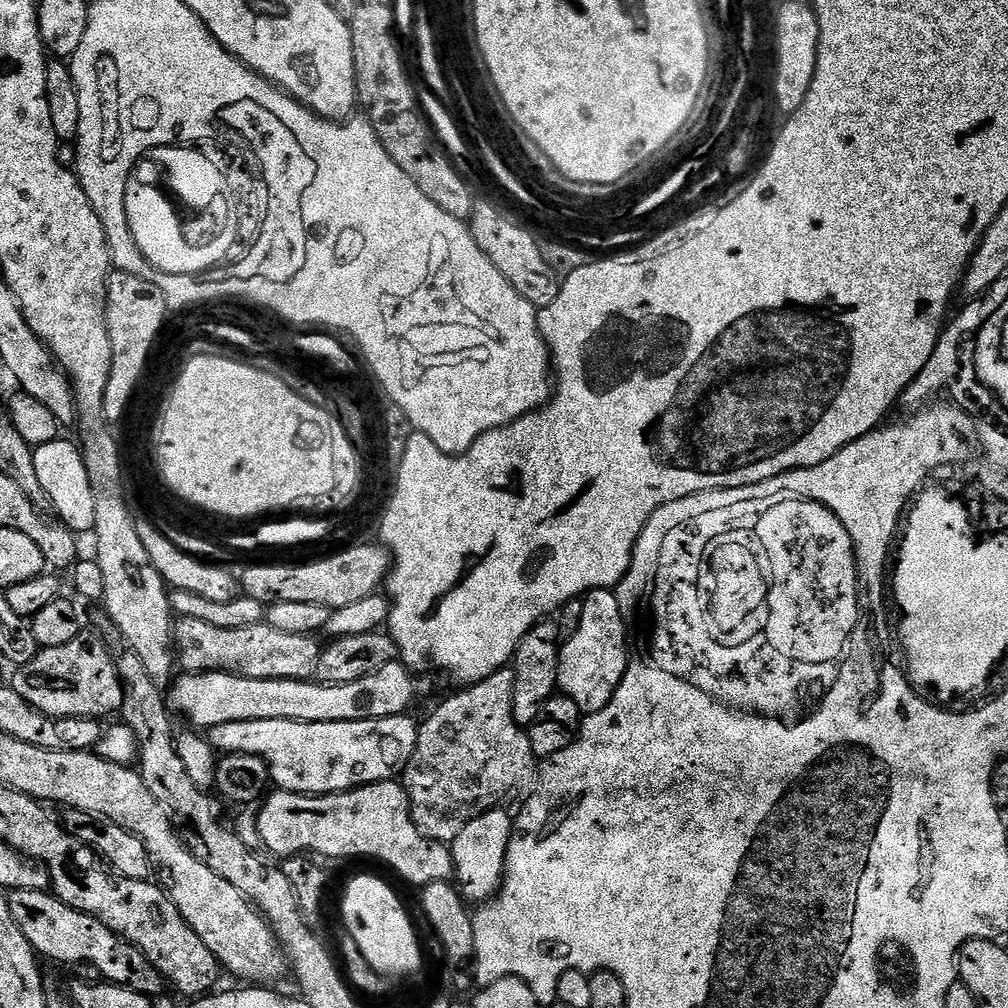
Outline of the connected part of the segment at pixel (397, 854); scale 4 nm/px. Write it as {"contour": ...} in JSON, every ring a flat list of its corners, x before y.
{"contour":[[396,780,368,784,364,788,353,788,350,792,335,792,332,796,303,796,297,792,272,790,263,797,259,808,256,832,260,835,261,842,274,855,280,856,279,858,301,854,315,854,320,858,333,856,336,860,344,860,347,856,369,856,372,860,389,864,402,879,409,880,410,883,416,884,415,886,453,879,451,847,447,843,430,839,418,830,412,820,412,805,408,803,408,792,403,783]]}

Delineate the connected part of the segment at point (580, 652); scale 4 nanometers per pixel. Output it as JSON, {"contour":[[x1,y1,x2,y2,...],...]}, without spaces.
{"contour":[[595,588,583,597,580,606,580,621,572,637,563,641,560,650,556,686,563,695,573,700,581,714,587,714,608,705,626,674,630,663,629,625,620,605,620,597,613,589]]}

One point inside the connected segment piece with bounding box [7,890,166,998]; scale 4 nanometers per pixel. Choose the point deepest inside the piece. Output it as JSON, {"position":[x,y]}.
{"position":[58,932]}

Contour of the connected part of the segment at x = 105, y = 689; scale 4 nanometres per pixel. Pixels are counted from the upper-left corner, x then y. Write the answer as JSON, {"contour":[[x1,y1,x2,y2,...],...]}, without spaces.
{"contour":[[81,634,74,638,74,642,66,642,66,646,57,648,40,648,29,664,21,664,10,680,10,686,30,706,34,706,47,716,61,716,62,718,105,718,113,712,119,713,124,697,124,687,116,669,116,656,111,652,109,645,99,635]]}

